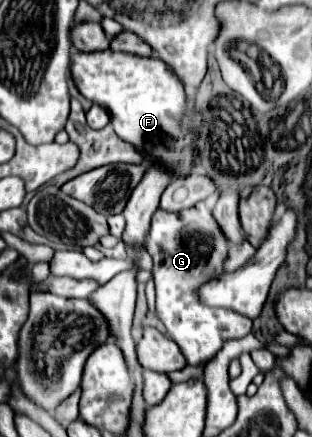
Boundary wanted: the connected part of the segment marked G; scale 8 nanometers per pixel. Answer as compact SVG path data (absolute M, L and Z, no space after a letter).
M202 201L190 209L178 213L166 213L158 209L152 217L152 227L146 239L146 251L154 259L154 283L156 283L156 311L164 323L172 341L178 343L188 365L208 361L230 339L246 337L252 331L252 319L234 309L208 307L198 301L198 289L206 281L218 279L224 273L224 261L228 259L226 235L214 221L212 209Z

